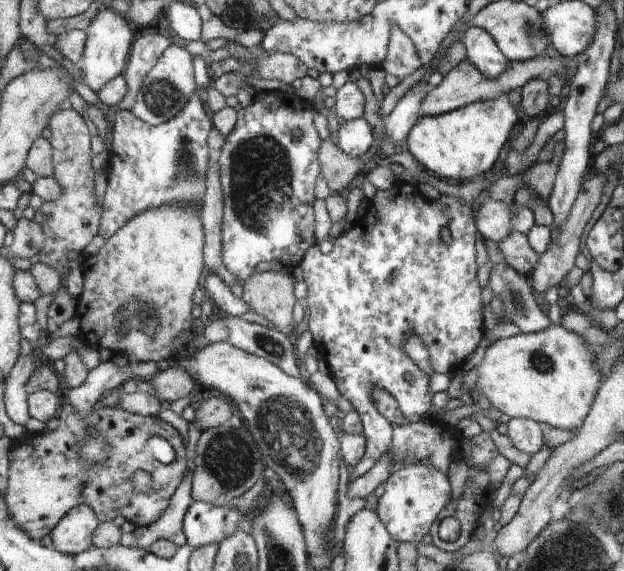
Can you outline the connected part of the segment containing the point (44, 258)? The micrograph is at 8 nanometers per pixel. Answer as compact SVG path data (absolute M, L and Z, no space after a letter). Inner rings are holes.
M66 106L65 109L60 110L51 119L49 129L53 133L50 139L54 146L54 159L55 159L55 175L58 181L61 181L62 187L65 189L65 194L58 202L45 203L40 209L46 216L46 221L43 227L47 233L47 246L40 255L39 261L51 265L57 270L64 271L70 257L68 251L78 251L83 255L86 247L94 241L96 235L101 233L102 223L102 207L98 205L98 197L96 197L96 169L92 165L92 133L90 127L86 123L86 119L76 109Z

